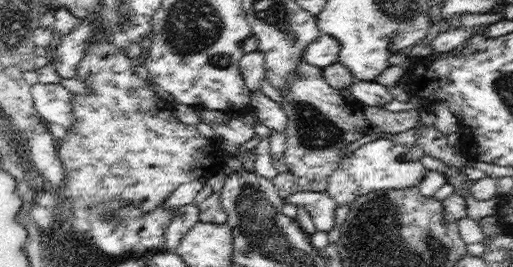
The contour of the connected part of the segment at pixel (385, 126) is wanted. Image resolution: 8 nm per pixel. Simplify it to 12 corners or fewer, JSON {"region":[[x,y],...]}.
{"region":[[362,107],[366,127],[384,135],[412,129],[420,111],[384,111]]}

